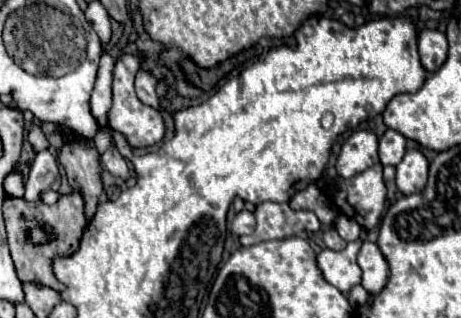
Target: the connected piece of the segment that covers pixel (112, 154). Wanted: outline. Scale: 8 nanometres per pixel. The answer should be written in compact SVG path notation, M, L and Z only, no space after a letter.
M111 145L111 149L107 149L107 151L101 155L101 163L103 163L103 167L105 167L111 175L129 179L129 169L127 169L127 165L125 165L125 159L121 157L121 153L117 151L115 145Z

